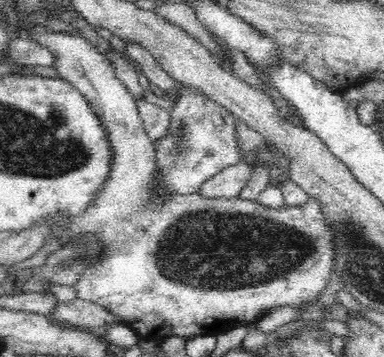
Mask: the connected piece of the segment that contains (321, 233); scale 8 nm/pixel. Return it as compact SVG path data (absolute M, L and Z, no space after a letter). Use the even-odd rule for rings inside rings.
M20 17L17 21L17 25L20 29L19 33L26 33L30 35L30 39L50 49L50 52L54 55L54 68L56 69L59 77L64 80L70 80L81 94L90 103L90 107L93 107L95 114L102 121L102 125L108 130L108 139L110 140L114 163L112 166L111 174L108 181L99 189L99 195L97 199L91 203L91 207L77 215L69 226L67 227L67 239L72 243L81 243L85 241L87 235L98 235L98 241L100 245L104 247L103 255L99 257L97 263L89 265L85 269L85 273L81 273L79 281L75 283L75 290L77 297L84 299L85 301L91 301L104 307L107 311L114 313L116 319L121 324L127 325L136 331L136 335L139 338L146 339L147 341L162 341L167 337L181 337L189 341L199 335L219 335L227 329L233 329L233 327L239 327L240 325L249 325L249 323L256 323L266 315L269 315L271 311L279 309L279 307L285 307L289 305L301 305L301 303L307 303L307 301L313 301L317 299L327 287L328 282L333 275L333 269L335 268L335 250L336 250L336 235L332 231L331 224L325 222L323 218L323 212L321 212L321 202L317 198L309 198L307 203L300 206L283 206L280 208L267 208L267 206L257 202L257 200L241 199L239 197L234 198L209 198L197 192L193 192L189 195L181 195L180 193L169 193L169 195L155 195L153 184L155 183L155 175L157 175L157 160L154 157L154 142L148 137L146 130L144 129L143 120L141 120L136 99L133 97L129 89L121 83L121 80L115 76L115 71L111 66L109 60L105 54L100 53L91 42L83 38L83 36L77 36L77 34L71 34L71 32L65 31L53 31L47 28L46 24L30 24L28 23L28 17Z

